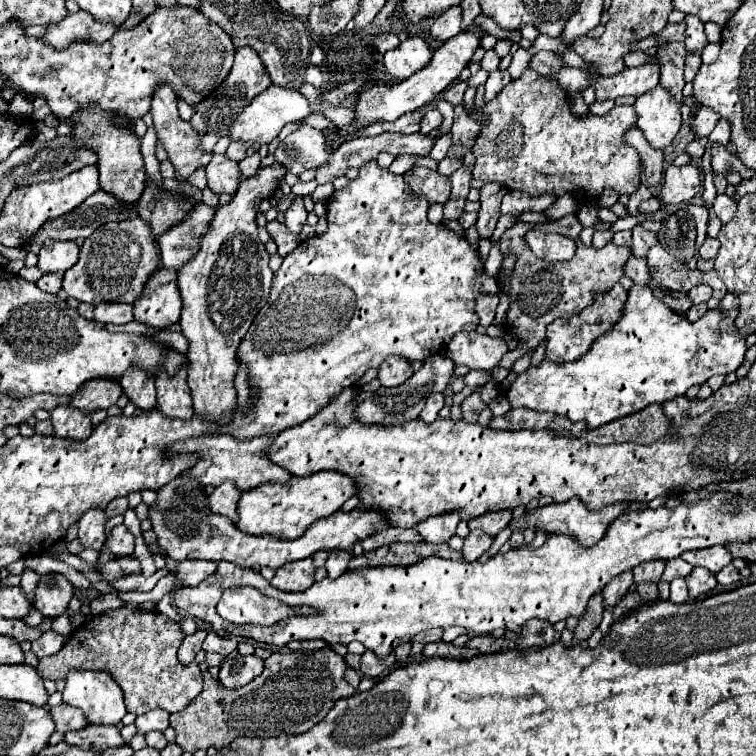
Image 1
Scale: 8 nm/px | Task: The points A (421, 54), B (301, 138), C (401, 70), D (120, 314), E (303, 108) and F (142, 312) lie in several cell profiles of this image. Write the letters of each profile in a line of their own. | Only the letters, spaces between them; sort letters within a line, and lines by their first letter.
A C
B
D
E
F

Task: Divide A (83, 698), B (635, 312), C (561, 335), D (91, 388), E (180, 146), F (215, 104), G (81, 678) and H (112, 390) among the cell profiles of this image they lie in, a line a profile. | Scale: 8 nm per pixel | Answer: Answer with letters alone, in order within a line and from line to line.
A G
B
C
D H
E
F

